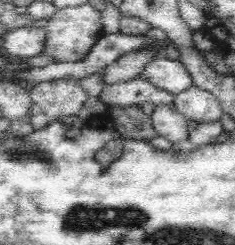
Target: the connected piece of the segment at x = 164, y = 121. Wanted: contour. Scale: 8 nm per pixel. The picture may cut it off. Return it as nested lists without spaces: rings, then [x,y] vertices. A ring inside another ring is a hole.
[[[173,106],[156,107],[151,114],[151,120],[158,137],[168,139],[170,143],[180,143],[184,147],[187,146],[188,119]]]

